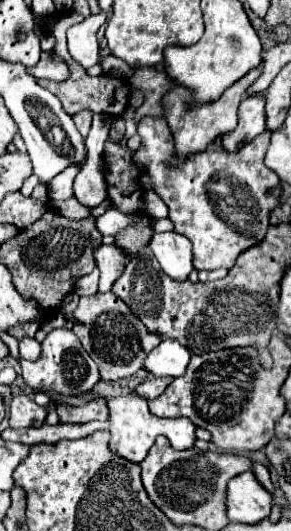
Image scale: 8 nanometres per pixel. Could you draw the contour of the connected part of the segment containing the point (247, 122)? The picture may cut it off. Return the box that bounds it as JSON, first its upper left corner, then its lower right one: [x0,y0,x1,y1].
[222,93,266,151]

